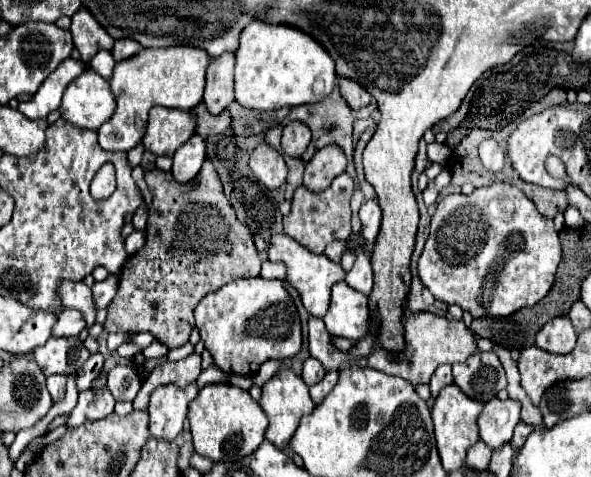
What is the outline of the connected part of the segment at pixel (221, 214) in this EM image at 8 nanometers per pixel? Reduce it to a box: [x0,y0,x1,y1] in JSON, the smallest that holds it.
[105,158,261,350]

